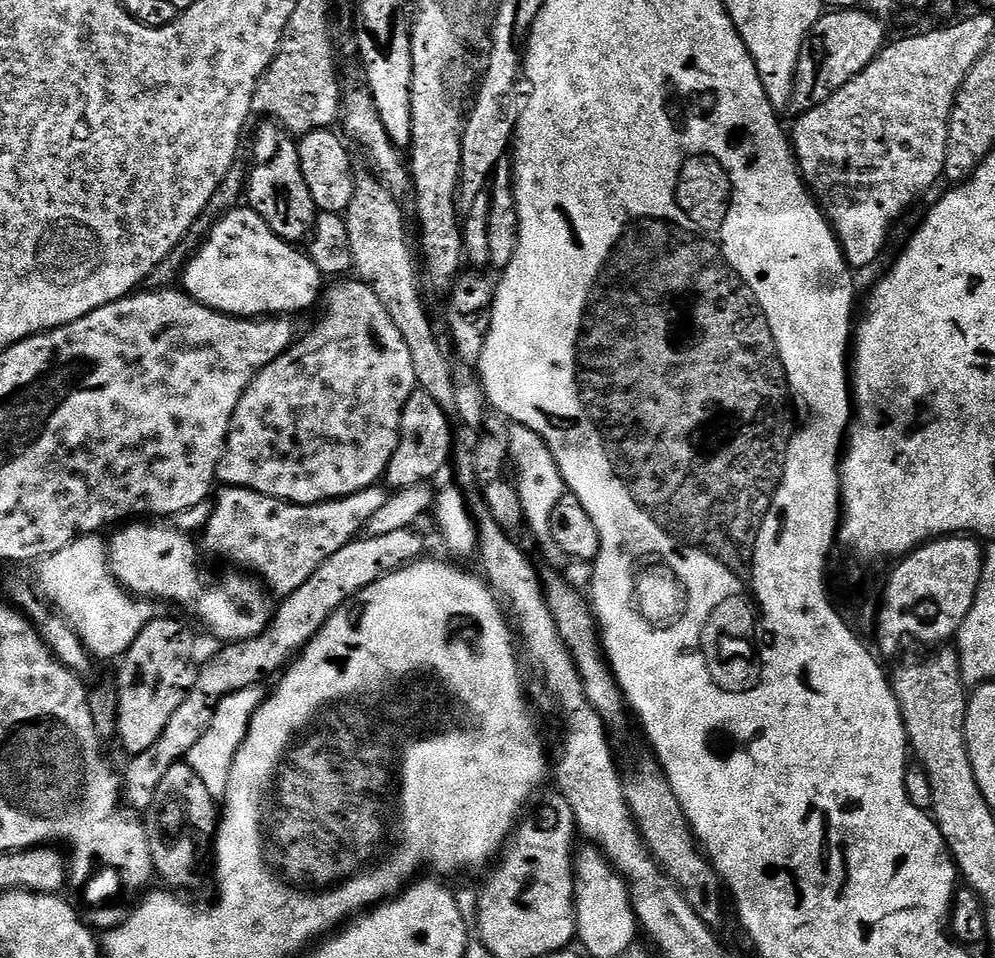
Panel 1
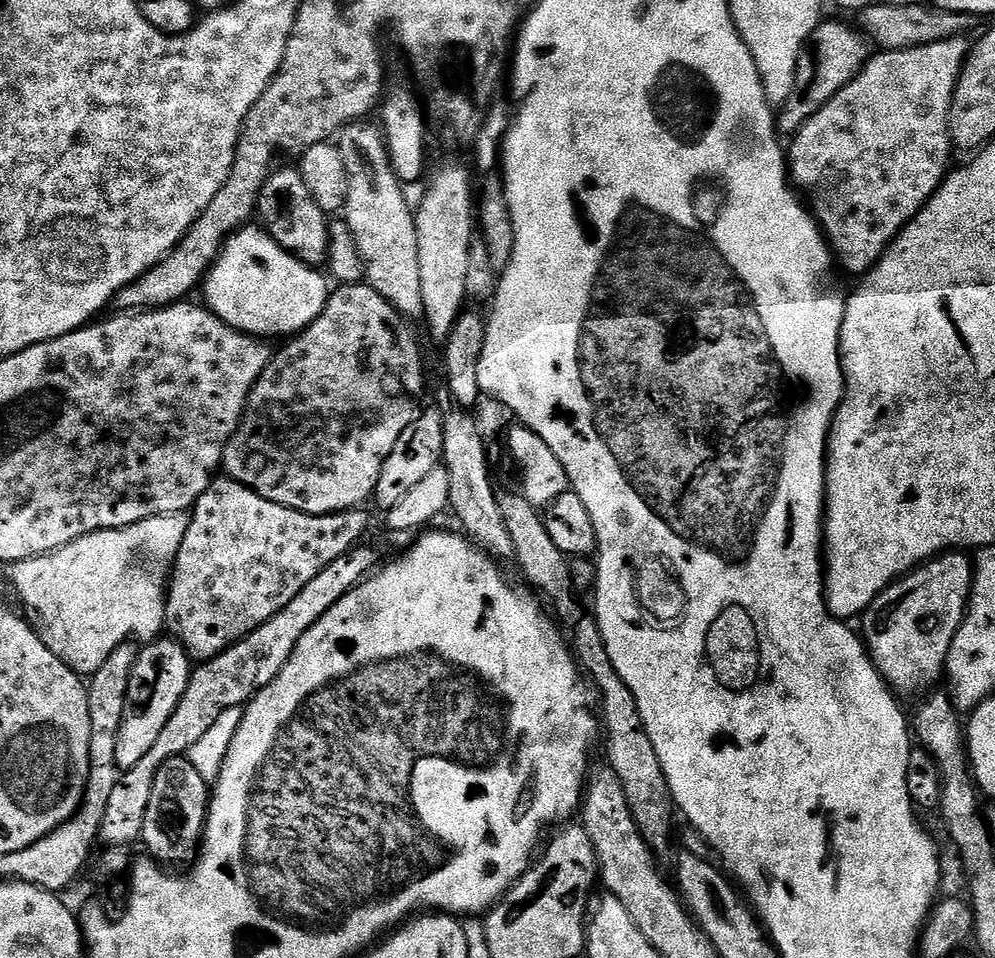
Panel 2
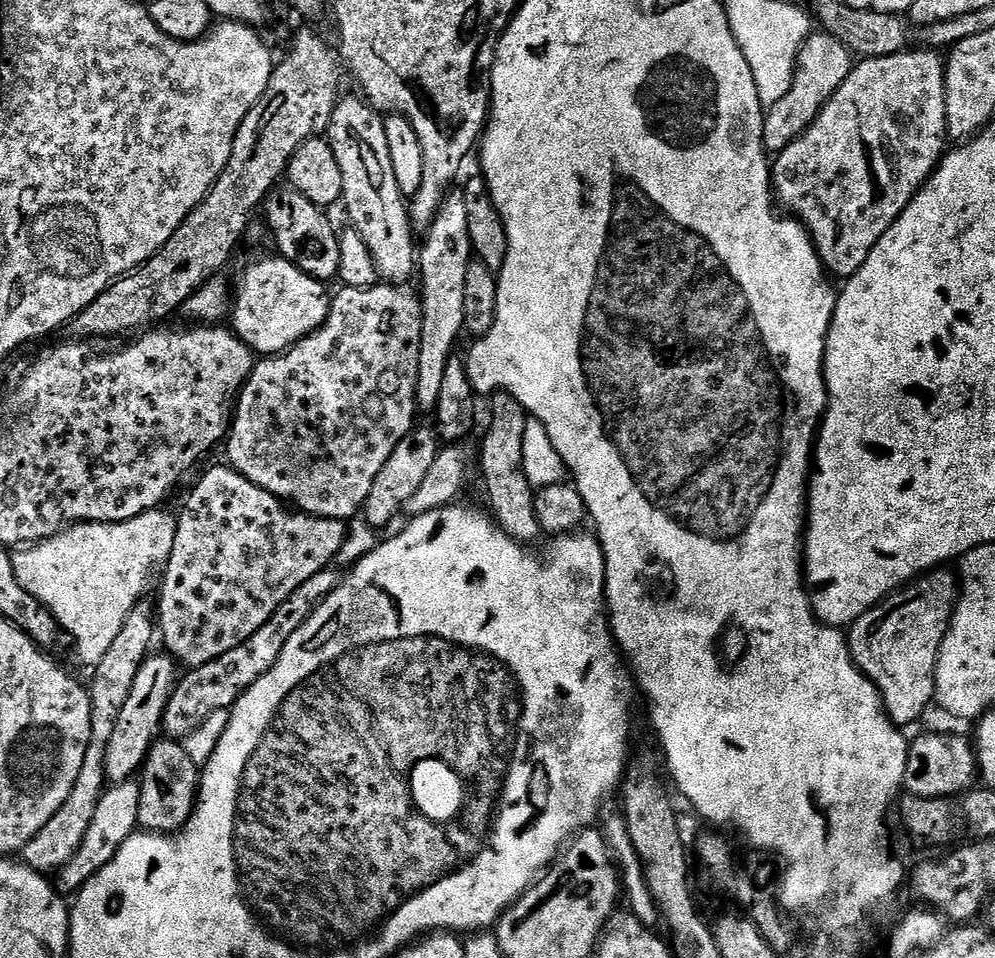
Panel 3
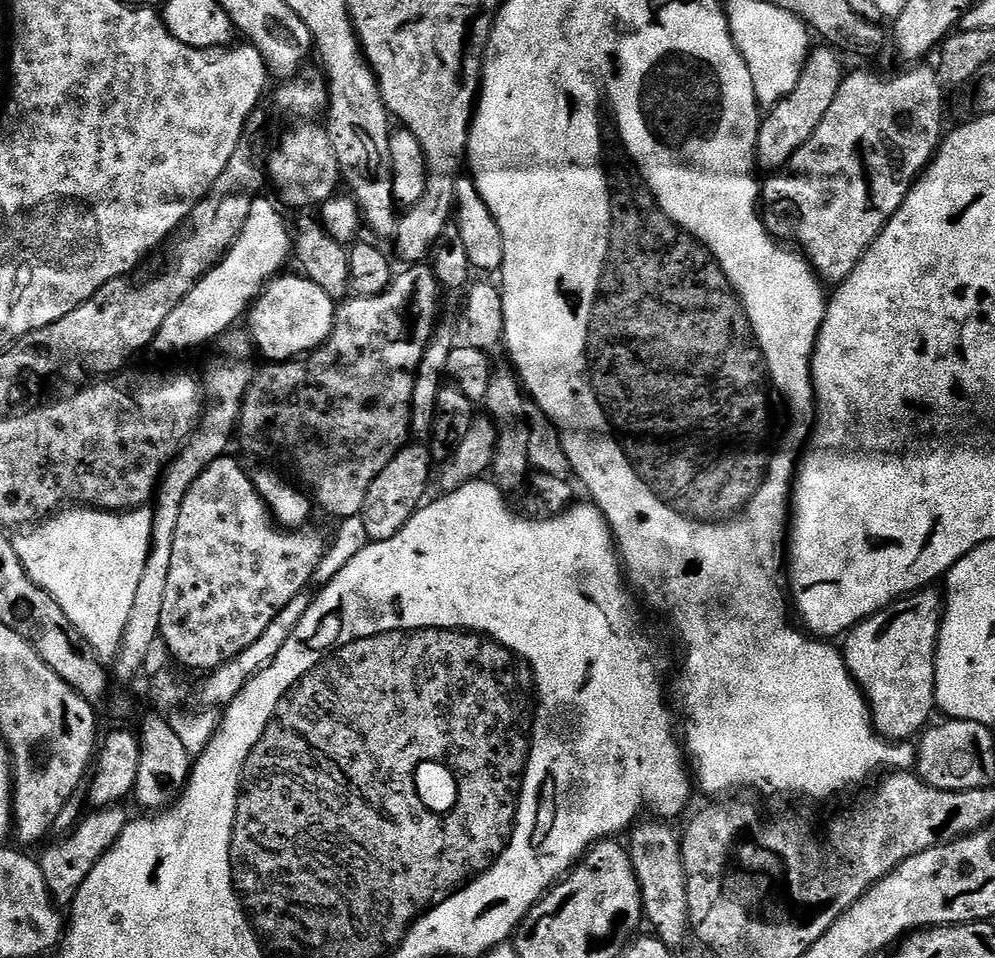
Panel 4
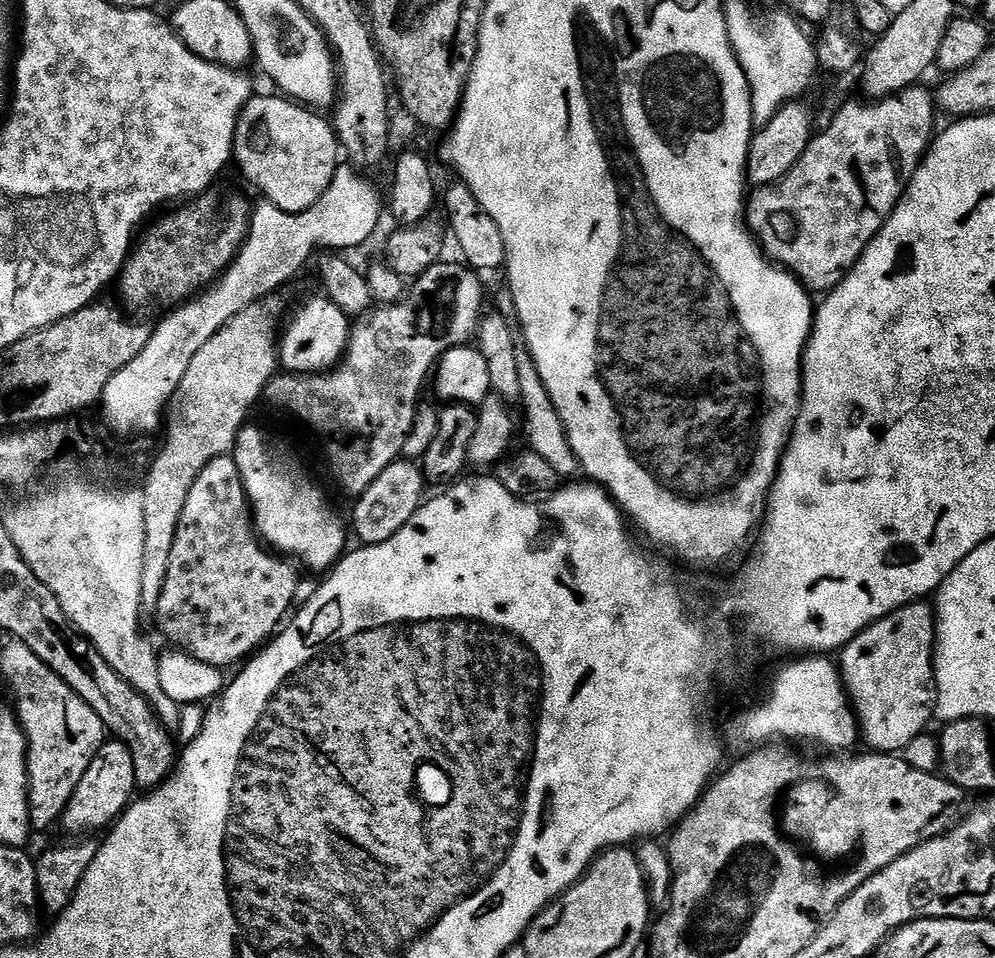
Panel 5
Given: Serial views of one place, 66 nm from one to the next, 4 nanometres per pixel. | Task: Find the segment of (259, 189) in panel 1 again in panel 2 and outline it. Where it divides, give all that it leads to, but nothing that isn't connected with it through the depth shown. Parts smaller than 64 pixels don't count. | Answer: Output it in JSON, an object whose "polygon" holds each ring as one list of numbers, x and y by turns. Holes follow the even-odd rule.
{"polygon":[[299,167,278,168,269,175,260,191,259,223,287,252,297,256,303,264,323,265,328,258,329,217,310,194]]}

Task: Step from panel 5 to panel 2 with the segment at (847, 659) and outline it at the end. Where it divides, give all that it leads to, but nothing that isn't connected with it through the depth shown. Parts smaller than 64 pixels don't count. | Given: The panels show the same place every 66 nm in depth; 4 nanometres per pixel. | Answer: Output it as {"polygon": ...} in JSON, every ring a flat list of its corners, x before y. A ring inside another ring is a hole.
{"polygon":[[949,550,941,555,932,557,931,560,915,567,910,572,904,573,903,576,892,581,884,591,879,592,874,598,874,602,868,607,867,612,863,613,862,621,864,620,864,633,862,632,862,639,868,649,869,657,872,661,876,671,888,681,893,689,899,690,901,688,904,692,912,692,915,688,924,688,931,680,941,679,942,673,945,671,948,663,948,651,954,642,954,638,958,634,958,630,964,621,964,613,968,611,968,601,972,590,972,577,974,575,974,564,971,559,968,560,963,551]]}

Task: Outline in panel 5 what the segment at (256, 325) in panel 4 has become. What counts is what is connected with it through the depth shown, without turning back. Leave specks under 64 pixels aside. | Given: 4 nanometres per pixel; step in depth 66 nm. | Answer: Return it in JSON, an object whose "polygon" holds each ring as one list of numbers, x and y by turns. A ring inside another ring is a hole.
{"polygon":[[317,294,308,300,296,313,291,313,292,321,288,329,283,329,278,340,278,364,288,374,323,374,336,367,348,349,350,317,334,302]]}

